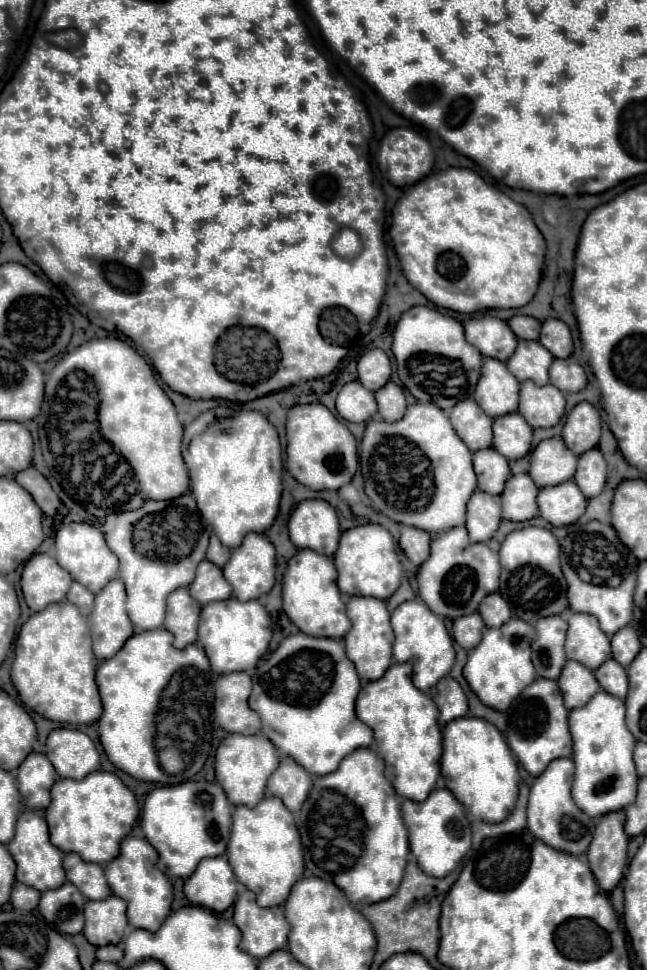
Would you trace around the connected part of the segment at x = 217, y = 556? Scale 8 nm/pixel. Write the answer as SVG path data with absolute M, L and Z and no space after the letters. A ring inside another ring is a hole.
M212 534L212 538L210 538L210 546L208 546L208 556L206 558L210 562L214 562L216 566L224 566L228 562L228 558L230 558L230 550L220 544L216 534Z

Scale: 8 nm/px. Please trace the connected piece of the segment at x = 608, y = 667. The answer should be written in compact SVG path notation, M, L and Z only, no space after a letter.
M608 658L598 670L594 670L594 676L598 678L598 684L602 686L602 690L606 690L608 694L620 700L626 698L628 674L626 674L626 668L622 668L618 662Z

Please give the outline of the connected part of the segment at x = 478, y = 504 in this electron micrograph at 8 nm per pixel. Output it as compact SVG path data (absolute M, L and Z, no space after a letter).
M476 490L470 500L468 500L468 510L466 510L466 530L470 536L470 542L486 542L494 536L494 532L500 526L502 520L502 510L500 510L500 500Z

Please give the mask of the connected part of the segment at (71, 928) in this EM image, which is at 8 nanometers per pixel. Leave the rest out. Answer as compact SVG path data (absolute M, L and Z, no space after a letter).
M66 882L58 890L46 890L40 898L40 914L56 926L60 934L80 934L84 926L82 910L84 910L86 898L80 894L80 890Z

